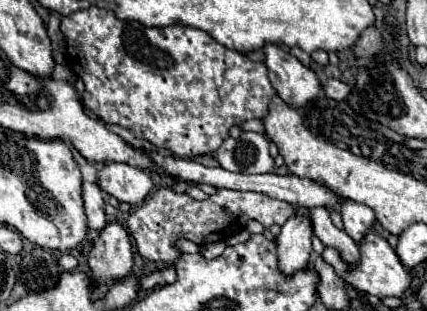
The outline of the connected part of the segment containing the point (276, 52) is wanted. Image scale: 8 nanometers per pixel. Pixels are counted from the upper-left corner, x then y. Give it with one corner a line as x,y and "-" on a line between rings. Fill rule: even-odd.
265,43
263,51
269,81
289,107
303,107
305,103
319,97
321,83
309,67
273,43

